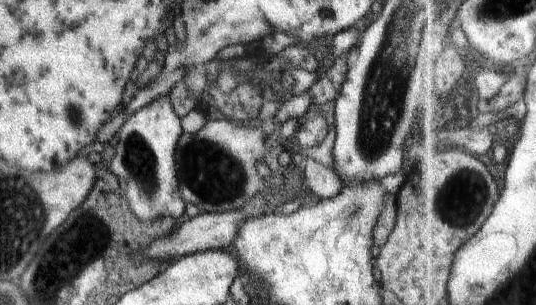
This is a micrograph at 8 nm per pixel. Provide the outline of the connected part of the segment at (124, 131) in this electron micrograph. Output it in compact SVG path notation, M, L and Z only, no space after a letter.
M168 97L158 98L144 109L133 112L117 133L116 154L108 171L127 184L126 201L141 222L150 223L161 217L176 219L185 212L176 159L177 142L183 133L180 118Z

